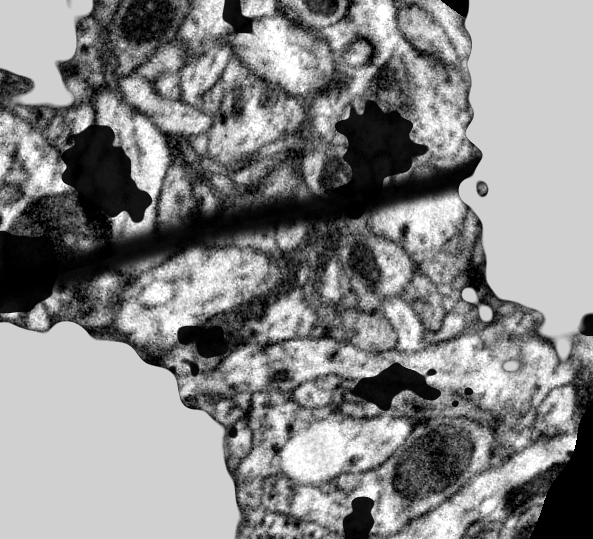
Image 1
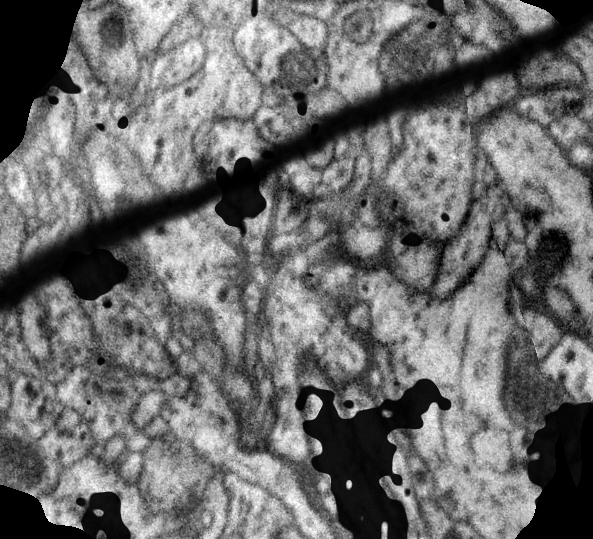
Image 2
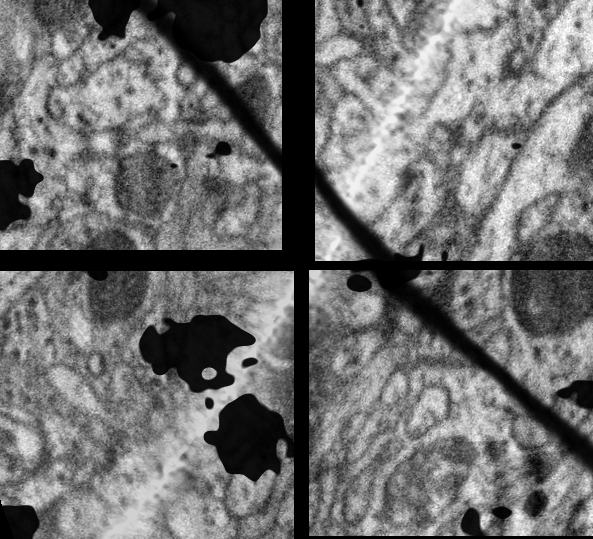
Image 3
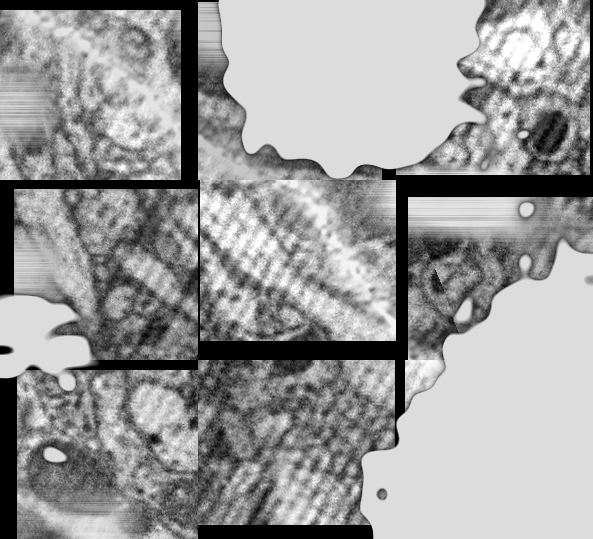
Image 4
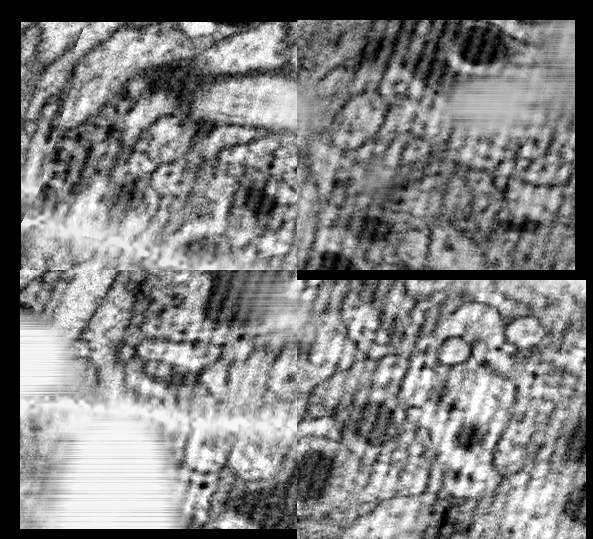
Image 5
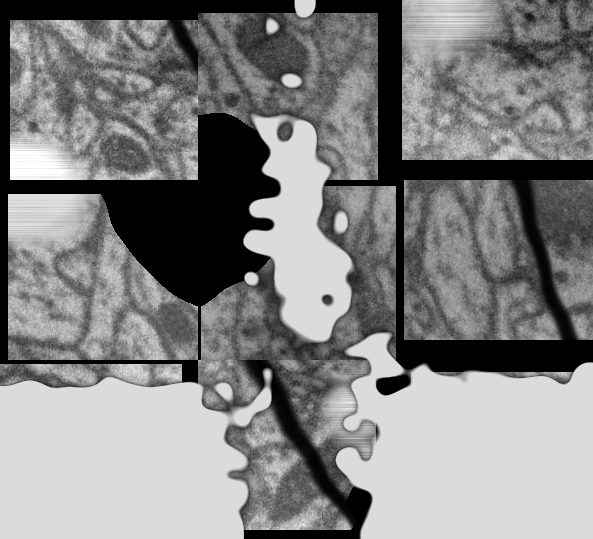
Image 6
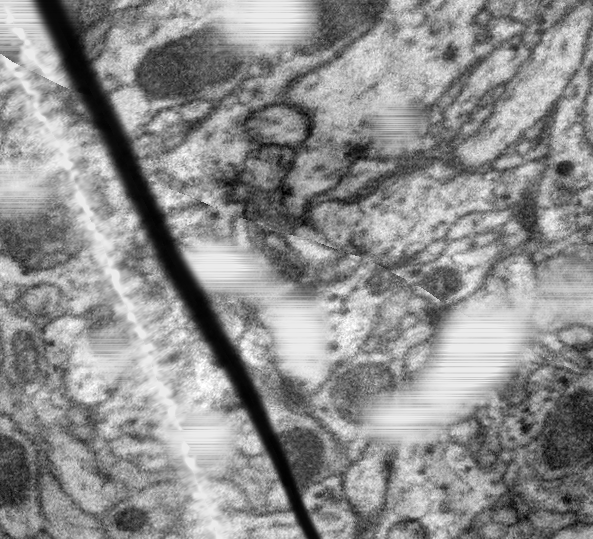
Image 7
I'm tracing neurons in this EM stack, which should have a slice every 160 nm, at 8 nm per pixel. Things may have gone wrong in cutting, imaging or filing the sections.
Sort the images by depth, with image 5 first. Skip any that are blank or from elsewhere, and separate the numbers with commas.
5, 3, 7, 2, 6, 1, 4

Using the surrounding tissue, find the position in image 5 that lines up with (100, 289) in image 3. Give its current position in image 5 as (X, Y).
(312, 490)

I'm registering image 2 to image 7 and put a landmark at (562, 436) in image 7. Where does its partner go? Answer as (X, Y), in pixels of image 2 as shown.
(10, 430)

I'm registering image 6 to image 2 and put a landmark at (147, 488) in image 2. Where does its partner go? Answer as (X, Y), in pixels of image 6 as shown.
(259, 314)

